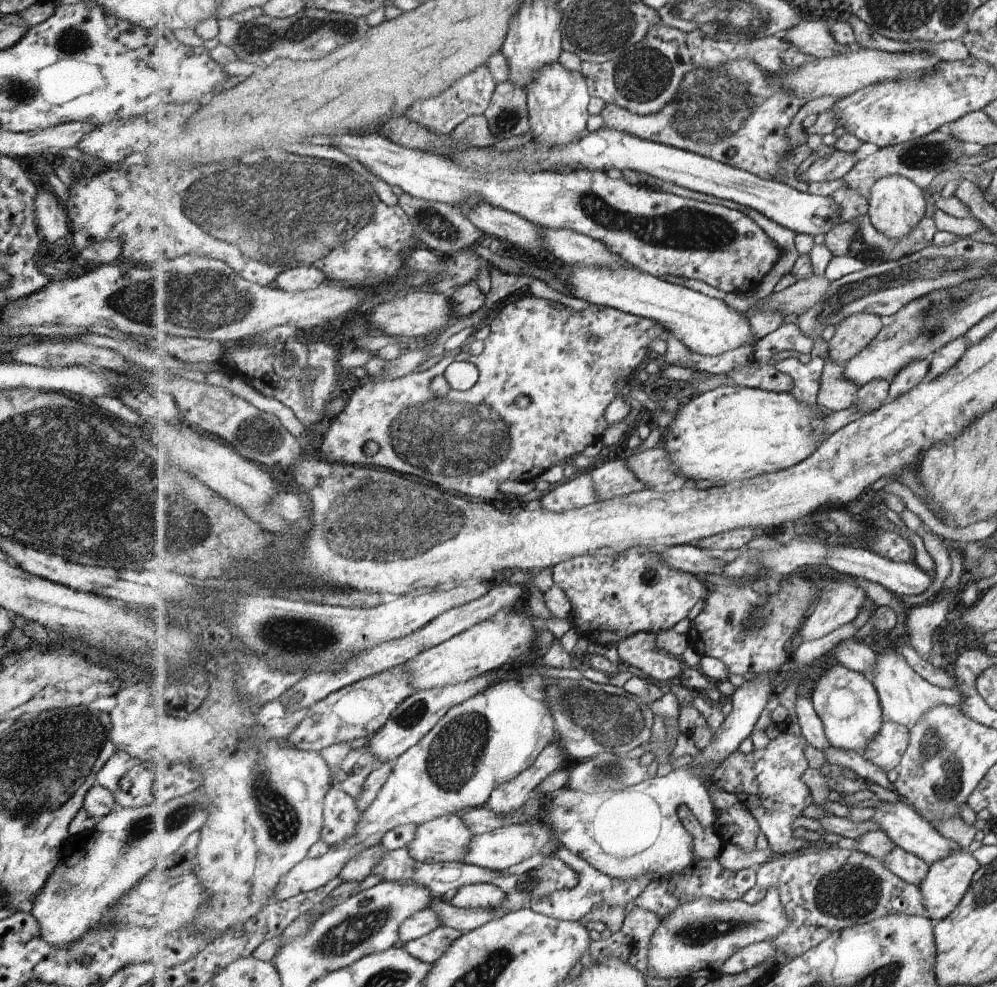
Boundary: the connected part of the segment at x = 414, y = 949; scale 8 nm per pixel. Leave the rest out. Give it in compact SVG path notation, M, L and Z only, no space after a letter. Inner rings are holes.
M443 924L429 934L409 941L404 947L415 958L434 964L447 952L452 942L463 934L462 930Z

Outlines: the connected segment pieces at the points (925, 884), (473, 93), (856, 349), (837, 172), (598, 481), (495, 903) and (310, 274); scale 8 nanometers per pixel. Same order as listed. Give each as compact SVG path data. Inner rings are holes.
M967 850L955 851L948 855L946 859L930 865L930 871L920 885L928 908L926 916L937 922L953 914L963 898L965 898L967 891L971 888L975 873L980 868L979 862Z
M488 64L481 65L477 69L463 75L453 85L438 95L421 99L407 112L407 116L416 123L441 134L451 134L457 126L473 115L484 115L489 108L493 93L496 91L495 75Z
M862 312L844 318L836 325L835 336L829 341L831 358L847 364L867 348L883 327L883 318L878 314Z
M834 151L818 158L804 173L805 182L827 182L843 178L859 162L855 152Z
M625 459L609 460L591 471L600 500L612 499L629 492L643 490L643 481L630 470Z
M477 883L462 886L448 900L460 909L497 909L506 900L506 893L492 883Z
M314 266L293 267L276 278L276 286L296 293L308 291L321 286L328 276L320 268Z

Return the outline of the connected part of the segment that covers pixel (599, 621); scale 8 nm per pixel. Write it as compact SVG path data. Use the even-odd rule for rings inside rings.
M633 547L618 555L579 555L559 563L553 570L553 584L563 590L571 602L568 620L581 638L597 644L615 645L639 634L660 633L673 628L700 600L710 593L700 576L673 568L649 547Z

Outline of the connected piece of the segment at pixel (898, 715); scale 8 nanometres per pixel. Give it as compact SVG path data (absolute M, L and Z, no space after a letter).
M901 648L885 649L877 654L878 659L871 678L878 688L885 721L895 721L911 728L921 717L925 717L934 706L950 703L961 704L963 694L955 689L942 689L924 679L901 652Z

